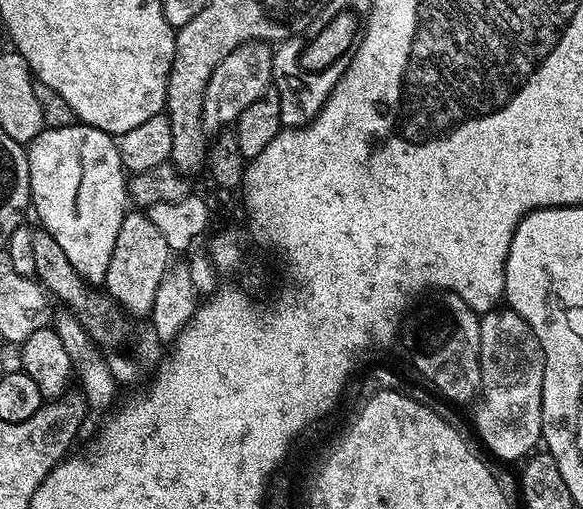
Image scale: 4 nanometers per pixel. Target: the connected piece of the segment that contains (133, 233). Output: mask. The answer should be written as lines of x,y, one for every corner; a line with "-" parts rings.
125,212
114,251
110,255
110,267
104,269
103,288
129,314
151,314
154,295
158,295
158,287
170,268
168,256
170,250
166,235
162,235
162,231
150,223
147,212

